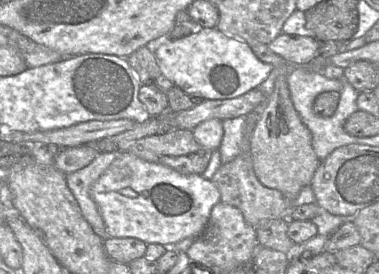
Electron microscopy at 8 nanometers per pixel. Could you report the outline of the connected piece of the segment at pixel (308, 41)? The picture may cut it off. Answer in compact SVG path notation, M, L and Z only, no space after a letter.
M281 33L268 46L291 65L306 66L316 55L319 41L309 36Z

